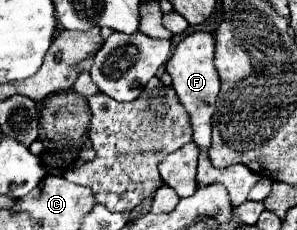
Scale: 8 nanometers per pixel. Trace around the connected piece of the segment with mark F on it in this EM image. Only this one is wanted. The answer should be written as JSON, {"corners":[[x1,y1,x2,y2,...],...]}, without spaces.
{"corners":[[196,31,182,39,170,61,166,63,166,71,172,77,172,87,176,89,176,95,184,109,188,111,192,119,192,129,194,129,194,143,198,145,200,153,206,153,210,149,210,117,214,113,214,103,220,91,220,77,214,67,214,37,212,33]]}

